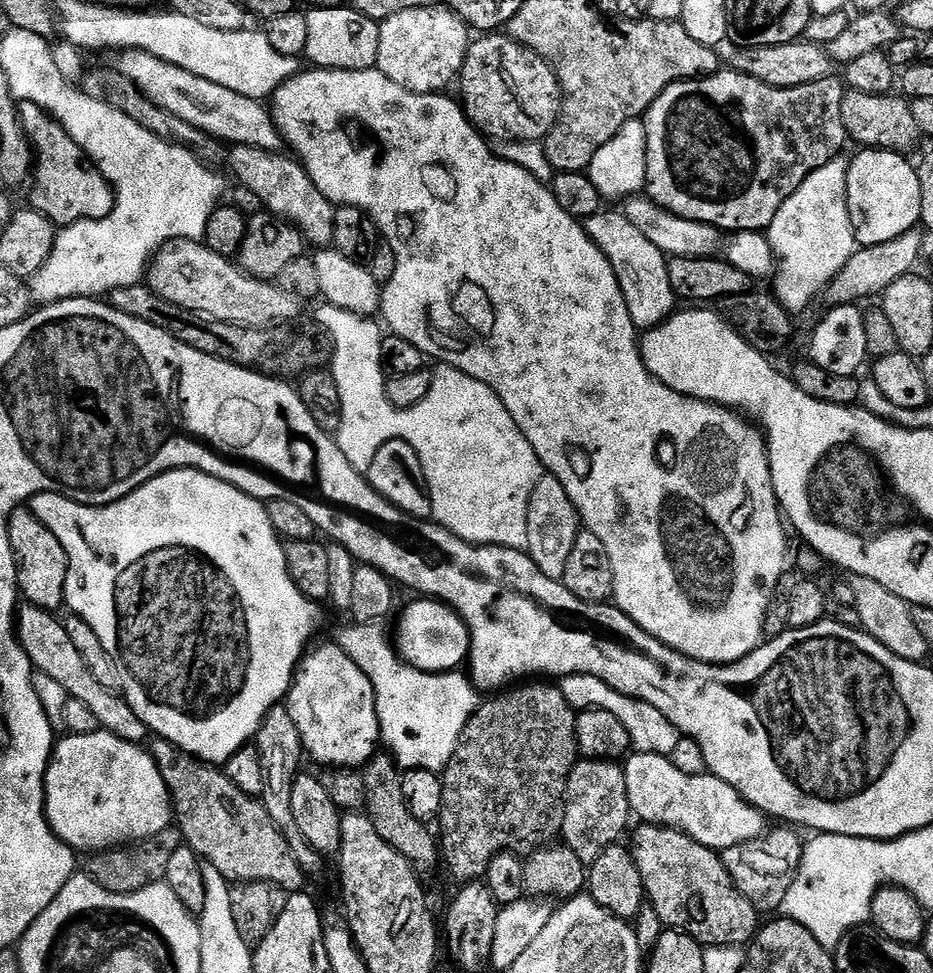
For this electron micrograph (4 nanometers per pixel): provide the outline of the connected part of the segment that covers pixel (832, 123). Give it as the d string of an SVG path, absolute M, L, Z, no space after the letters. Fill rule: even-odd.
M721 70L713 76L702 76L694 80L680 80L666 89L661 96L649 106L643 117L646 130L646 150L648 161L646 162L646 195L658 206L670 210L683 220L693 220L703 224L711 224L713 228L720 229L724 234L737 232L764 232L774 222L774 214L782 210L786 198L794 194L806 182L814 170L826 166L826 162L836 159L845 151L844 144L848 140L848 131L844 129L842 122L842 102L846 84L843 79L830 75L825 80L810 82L806 86L794 86L793 88L775 88L766 86L766 82L758 82L758 78L750 78L746 74L735 70Z

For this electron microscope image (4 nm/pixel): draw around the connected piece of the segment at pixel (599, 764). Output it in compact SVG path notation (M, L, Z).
M577 759L570 770L564 792L563 843L586 866L591 866L594 858L606 850L606 846L617 843L624 831L627 833L628 820L632 816L630 798L626 794L626 774L615 760Z

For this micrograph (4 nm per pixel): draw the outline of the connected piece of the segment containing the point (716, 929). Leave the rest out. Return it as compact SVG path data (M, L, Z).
M645 823L639 827L631 833L630 851L642 874L647 903L658 912L663 927L686 932L705 946L747 945L761 927L762 916L734 886L721 853L676 828Z

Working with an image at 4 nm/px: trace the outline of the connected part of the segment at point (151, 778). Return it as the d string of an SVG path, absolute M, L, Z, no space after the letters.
M103 730L85 736L68 734L65 737L65 740L55 741L44 779L44 812L58 838L81 853L95 854L145 840L147 836L162 834L162 830L173 827L172 795L151 751Z

